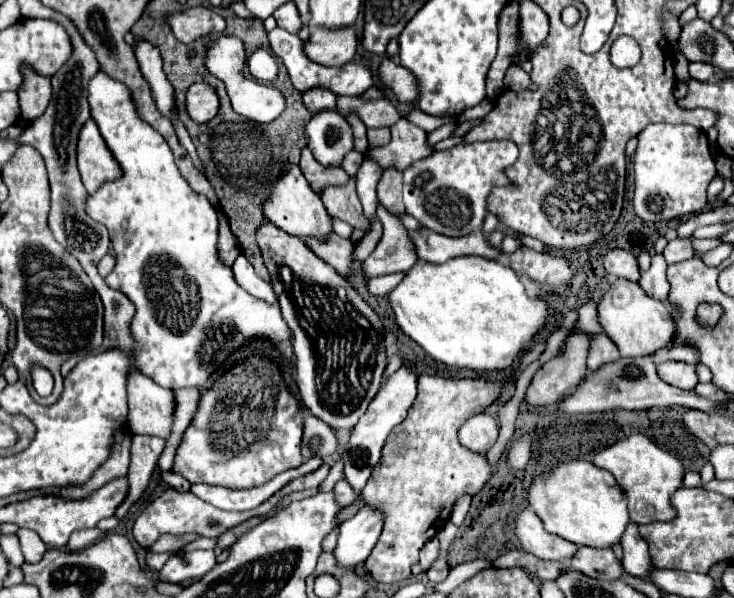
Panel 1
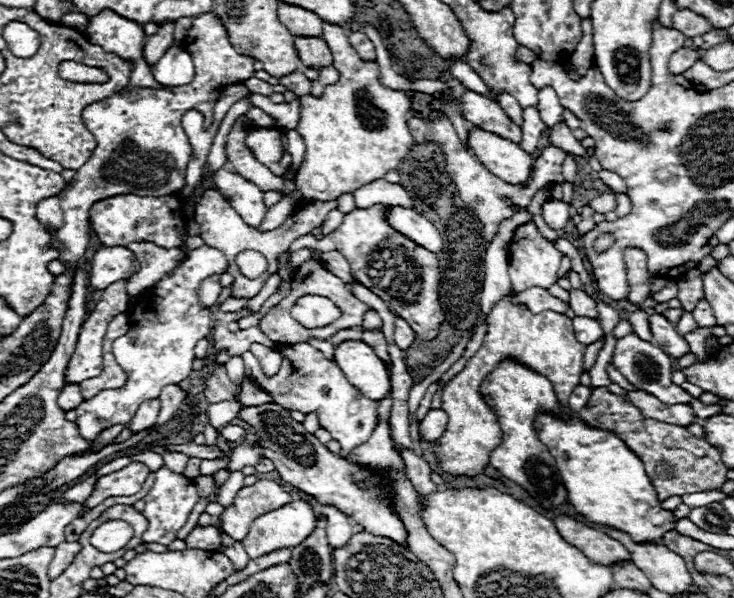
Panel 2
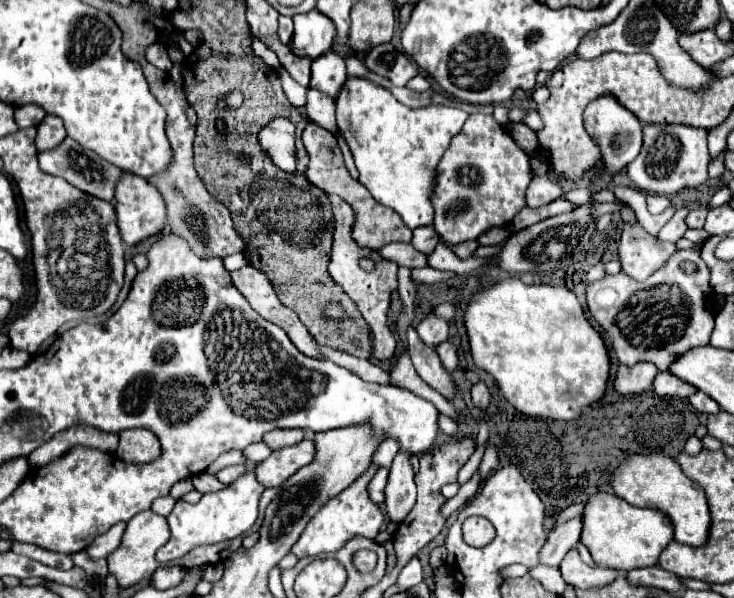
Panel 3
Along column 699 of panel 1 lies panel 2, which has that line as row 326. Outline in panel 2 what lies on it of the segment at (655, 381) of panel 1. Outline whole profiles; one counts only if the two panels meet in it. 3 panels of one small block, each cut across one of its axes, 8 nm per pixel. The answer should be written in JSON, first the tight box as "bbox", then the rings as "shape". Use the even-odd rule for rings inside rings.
{"bbox":[394,318,416,350],"shape":[[[396,318],[394,320],[394,344],[398,344],[398,348],[406,350],[408,346],[412,346],[414,338],[416,338],[416,332],[406,324],[406,320]]]}

